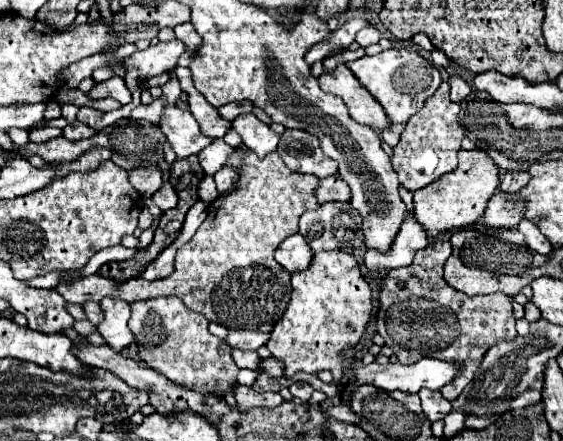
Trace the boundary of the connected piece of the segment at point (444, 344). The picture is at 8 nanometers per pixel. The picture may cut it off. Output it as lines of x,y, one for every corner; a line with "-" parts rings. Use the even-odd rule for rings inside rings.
436,241
418,251
412,265
390,269
380,281
380,311
376,315
376,331
384,337
384,343
394,351
402,365
410,365
422,357
462,363
458,379
440,390
448,401
456,399
472,381
490,347
518,335
514,327
516,319
512,315
512,299
508,295
490,293
470,297
444,281
442,267
450,253
450,241

